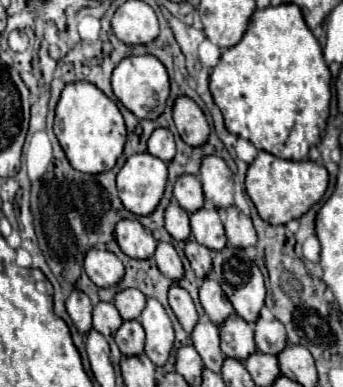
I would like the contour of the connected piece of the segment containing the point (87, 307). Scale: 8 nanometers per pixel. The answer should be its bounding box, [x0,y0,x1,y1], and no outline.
[65,289,91,333]

